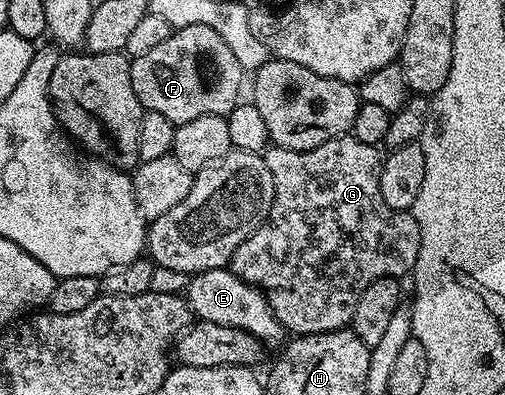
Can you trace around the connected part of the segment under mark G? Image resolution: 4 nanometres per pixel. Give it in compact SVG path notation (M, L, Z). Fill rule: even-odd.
M335 137L322 147L306 151L269 147L262 156L270 175L274 175L274 203L268 220L250 239L234 251L230 268L238 279L260 289L266 295L274 315L292 335L329 333L349 328L354 319L354 307L362 299L362 291L374 279L411 274L418 259L420 224L411 212L386 207L380 186L381 150L362 143L356 137Z

